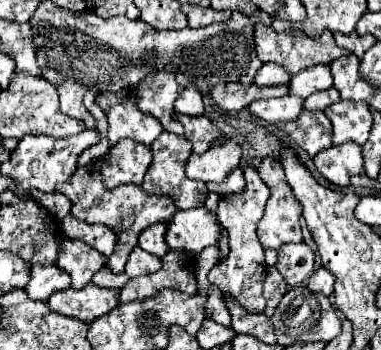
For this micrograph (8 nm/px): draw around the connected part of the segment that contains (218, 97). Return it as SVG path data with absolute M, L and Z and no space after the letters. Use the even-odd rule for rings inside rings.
M220 83L212 89L214 101L226 109L236 111L248 107L256 99L268 99L268 97L284 97L288 95L288 85L272 85L272 87L260 87L260 85L242 85L242 83Z

